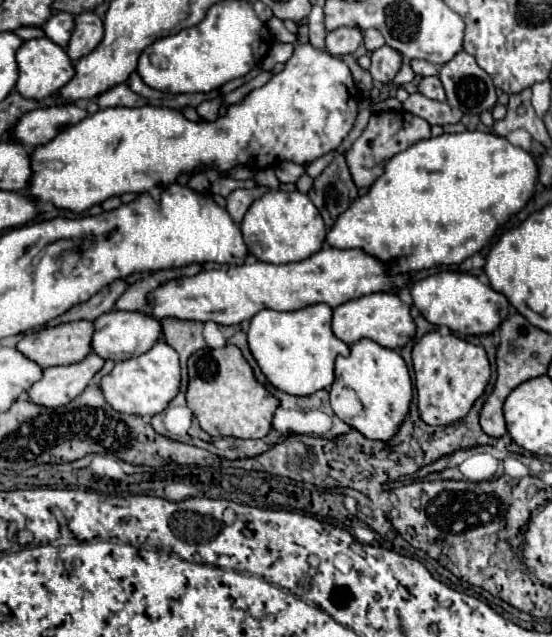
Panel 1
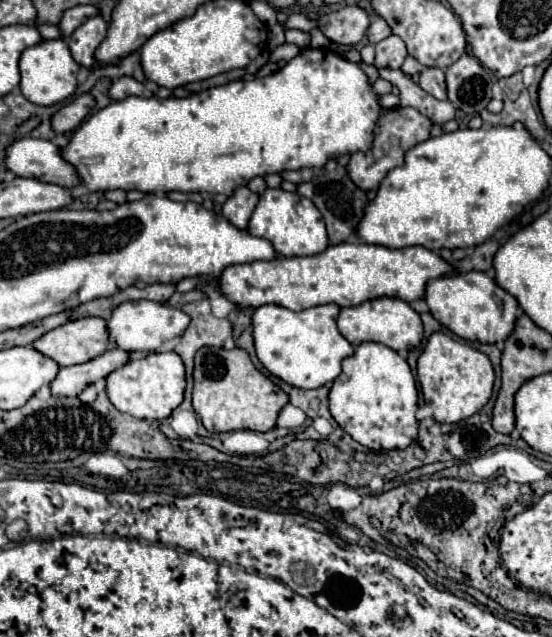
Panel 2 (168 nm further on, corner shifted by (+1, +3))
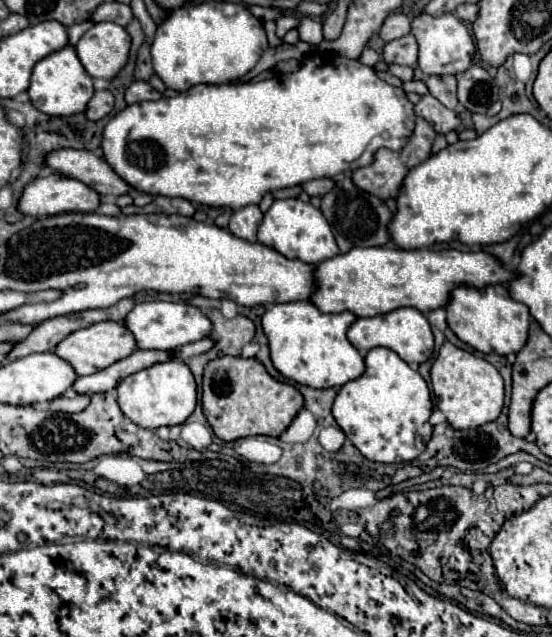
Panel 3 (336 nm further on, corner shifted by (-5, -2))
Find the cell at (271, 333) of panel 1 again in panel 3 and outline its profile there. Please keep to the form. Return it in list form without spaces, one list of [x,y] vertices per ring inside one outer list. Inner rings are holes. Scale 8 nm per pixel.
[[[311,302],[273,304],[261,318],[263,332],[269,340],[271,362],[285,378],[309,388],[339,388],[363,374],[361,354],[351,346],[345,332],[353,324],[355,314],[323,314]]]

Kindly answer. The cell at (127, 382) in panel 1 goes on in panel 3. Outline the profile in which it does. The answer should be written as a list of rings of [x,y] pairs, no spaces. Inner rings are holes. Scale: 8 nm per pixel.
[[[167,360],[127,376],[117,386],[117,402],[123,414],[129,420],[133,420],[137,426],[151,428],[151,430],[159,426],[175,426],[175,424],[183,424],[189,418],[189,414],[195,410],[197,386],[185,362]]]

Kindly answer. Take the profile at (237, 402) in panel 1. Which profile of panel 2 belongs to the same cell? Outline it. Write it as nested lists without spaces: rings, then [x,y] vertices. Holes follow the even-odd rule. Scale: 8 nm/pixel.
[[[205,347],[197,351],[195,357],[195,371],[193,371],[193,407],[201,417],[201,423],[211,433],[227,433],[237,429],[249,431],[271,431],[277,423],[279,411],[289,403],[289,395],[281,391],[267,375],[259,373],[251,363],[251,357],[245,349],[219,349],[219,347]]]

